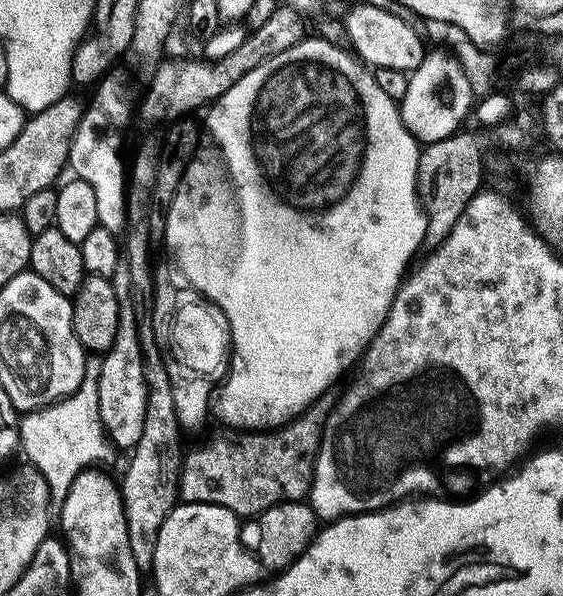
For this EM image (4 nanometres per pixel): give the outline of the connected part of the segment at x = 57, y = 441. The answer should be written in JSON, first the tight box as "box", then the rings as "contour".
{"box":[18,356,112,500],"contour":[[[90,356],[86,359],[86,371],[80,388],[76,388],[74,394],[67,398],[61,398],[59,402],[53,402],[51,406],[41,406],[38,410],[32,410],[21,415],[18,423],[18,441],[21,453],[26,453],[25,461],[39,470],[46,483],[50,485],[51,499],[61,500],[68,496],[68,488],[72,480],[81,470],[91,469],[106,454],[112,450],[112,443],[107,437],[107,432],[102,426],[100,416],[100,400],[98,399],[98,377],[101,374],[101,361],[97,357]]]}

